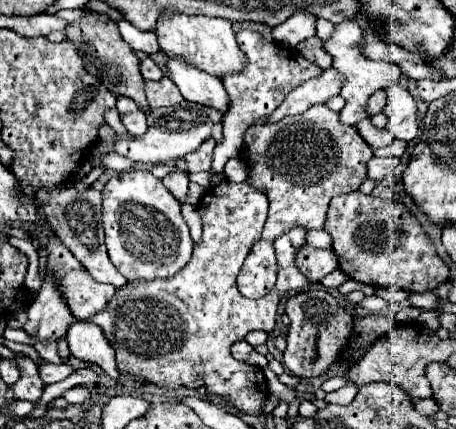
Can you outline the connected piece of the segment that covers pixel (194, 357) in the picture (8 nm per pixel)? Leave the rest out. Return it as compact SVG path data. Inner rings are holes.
M224 179L208 189L198 205L204 231L202 243L193 248L190 263L168 279L128 283L116 291L104 311L88 319L102 327L106 339L116 349L118 371L168 389L198 389L204 385L210 393L224 395L240 413L260 413L268 397L264 373L260 367L236 361L231 353L232 343L244 339L244 335L254 329L274 331L280 299L312 285L296 267L296 253L306 241L306 229L294 227L274 242L277 259L274 289L256 301L246 299L238 291L236 277L252 245L260 239L266 207L266 195L250 187L248 181L232 183Z

